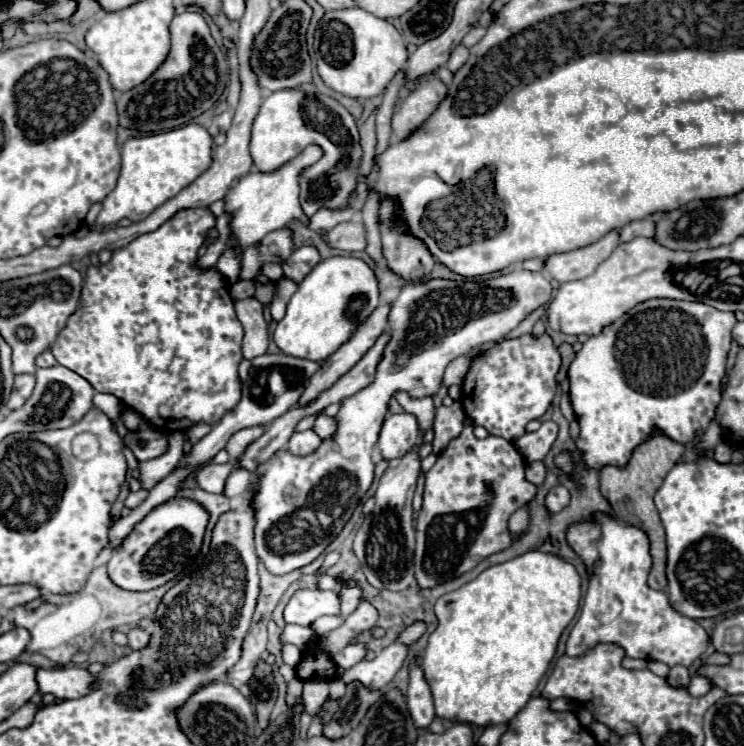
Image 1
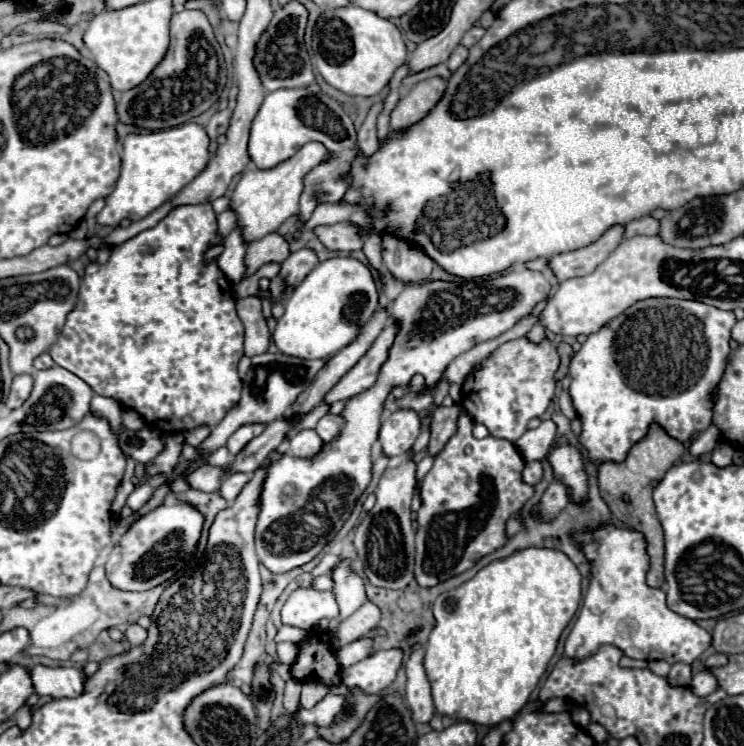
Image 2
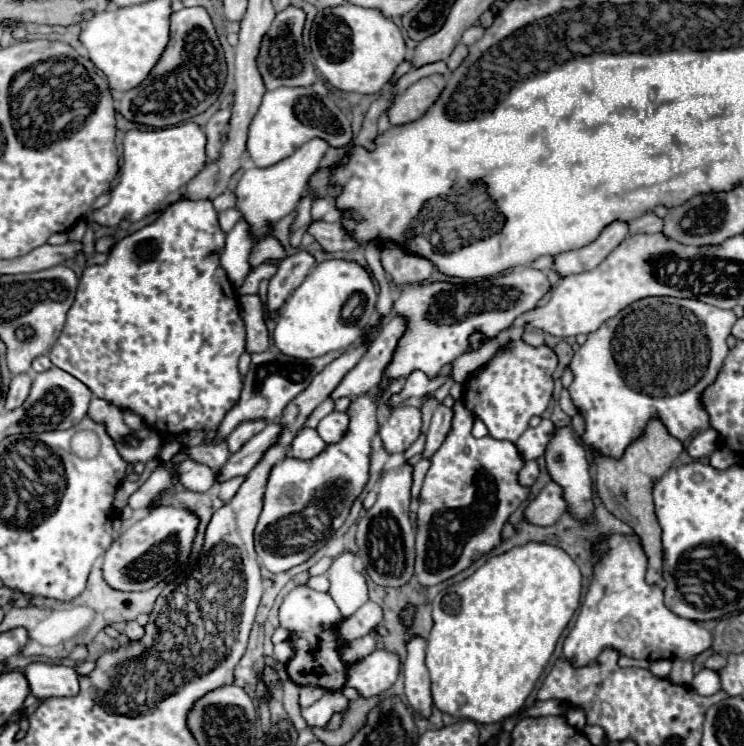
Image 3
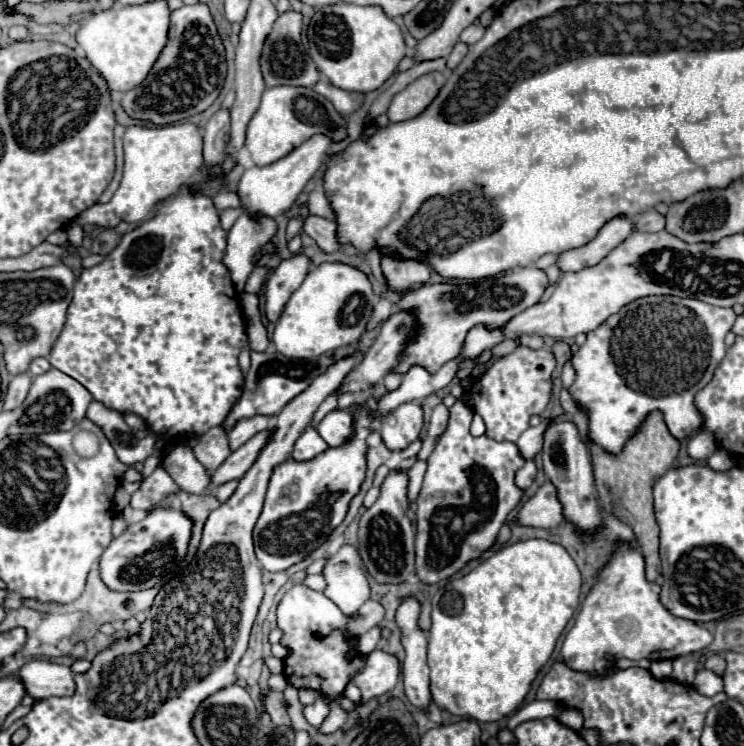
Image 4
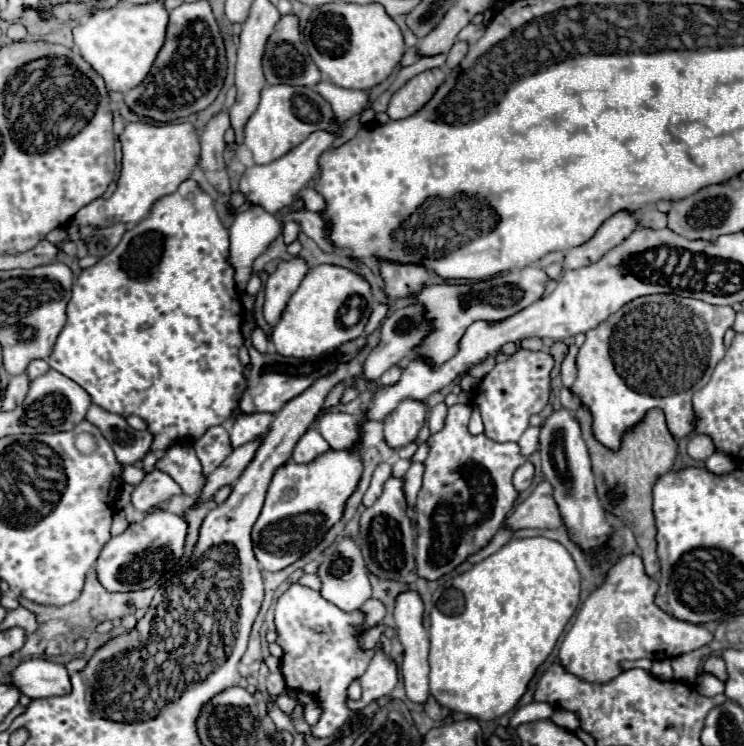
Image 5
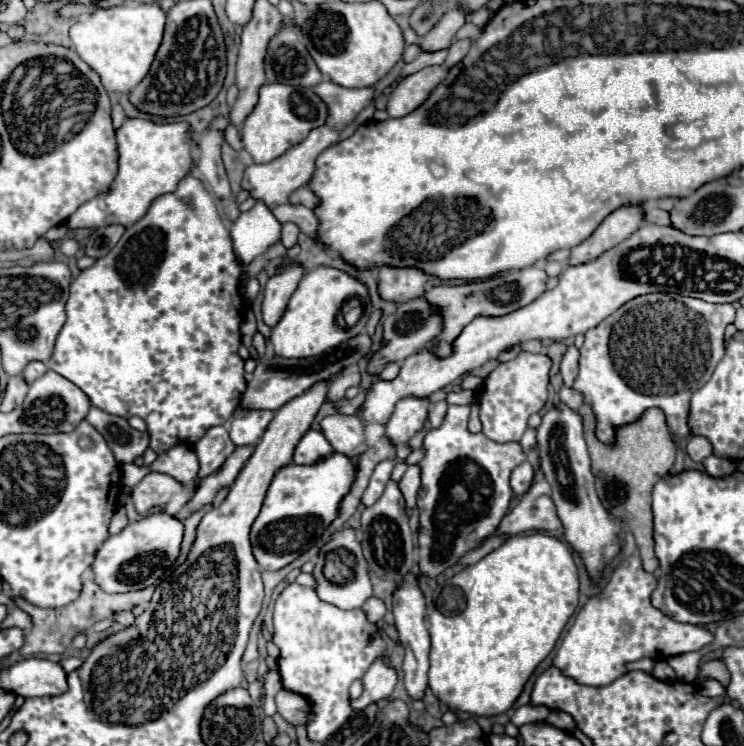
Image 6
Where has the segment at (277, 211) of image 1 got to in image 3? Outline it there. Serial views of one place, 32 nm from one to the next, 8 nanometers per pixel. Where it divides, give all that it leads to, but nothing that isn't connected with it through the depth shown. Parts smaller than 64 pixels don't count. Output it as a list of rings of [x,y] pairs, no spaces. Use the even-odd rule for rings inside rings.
[[[310,140],[300,146],[292,156],[280,160],[272,168],[252,168],[246,170],[234,190],[236,196],[236,210],[242,214],[242,220],[248,222],[250,234],[254,238],[264,236],[270,228],[274,228],[282,218],[292,214],[298,208],[298,200],[306,190],[306,182],[314,170],[322,166],[326,152],[332,152],[324,140]]]

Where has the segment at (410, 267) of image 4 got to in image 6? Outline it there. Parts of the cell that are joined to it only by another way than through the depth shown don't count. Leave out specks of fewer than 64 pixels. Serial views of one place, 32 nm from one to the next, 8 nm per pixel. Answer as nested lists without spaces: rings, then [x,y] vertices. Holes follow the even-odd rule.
[[[380,266],[378,280],[380,280],[378,290],[384,300],[404,302],[404,300],[412,300],[424,294],[428,274],[420,268]]]

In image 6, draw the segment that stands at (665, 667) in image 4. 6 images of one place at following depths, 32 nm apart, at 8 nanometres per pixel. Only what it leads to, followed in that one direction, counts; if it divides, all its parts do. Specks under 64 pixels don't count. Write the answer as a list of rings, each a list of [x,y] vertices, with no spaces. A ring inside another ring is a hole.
[[[666,660],[656,662],[652,674],[654,674],[658,680],[674,680],[674,678],[676,678],[676,676],[674,676],[674,670],[670,668],[670,664],[668,664]]]

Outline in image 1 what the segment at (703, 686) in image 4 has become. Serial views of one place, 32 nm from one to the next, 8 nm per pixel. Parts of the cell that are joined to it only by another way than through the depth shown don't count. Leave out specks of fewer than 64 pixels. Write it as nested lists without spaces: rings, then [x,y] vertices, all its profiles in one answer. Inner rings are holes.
[[[692,676],[690,684],[688,684],[688,692],[692,696],[704,696],[710,688],[712,688],[712,684],[708,680],[704,680],[702,676]]]

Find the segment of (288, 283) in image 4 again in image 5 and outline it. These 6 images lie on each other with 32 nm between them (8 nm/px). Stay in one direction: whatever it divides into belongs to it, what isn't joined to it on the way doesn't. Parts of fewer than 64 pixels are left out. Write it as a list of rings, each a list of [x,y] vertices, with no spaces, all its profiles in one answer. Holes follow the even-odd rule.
[[[298,256],[280,262],[276,272],[270,274],[264,286],[264,294],[268,298],[264,302],[264,318],[268,324],[274,326],[276,320],[280,320],[280,314],[284,312],[284,304],[288,304],[292,292],[296,292],[296,288],[300,286],[306,274],[308,274],[308,264],[304,258]]]

